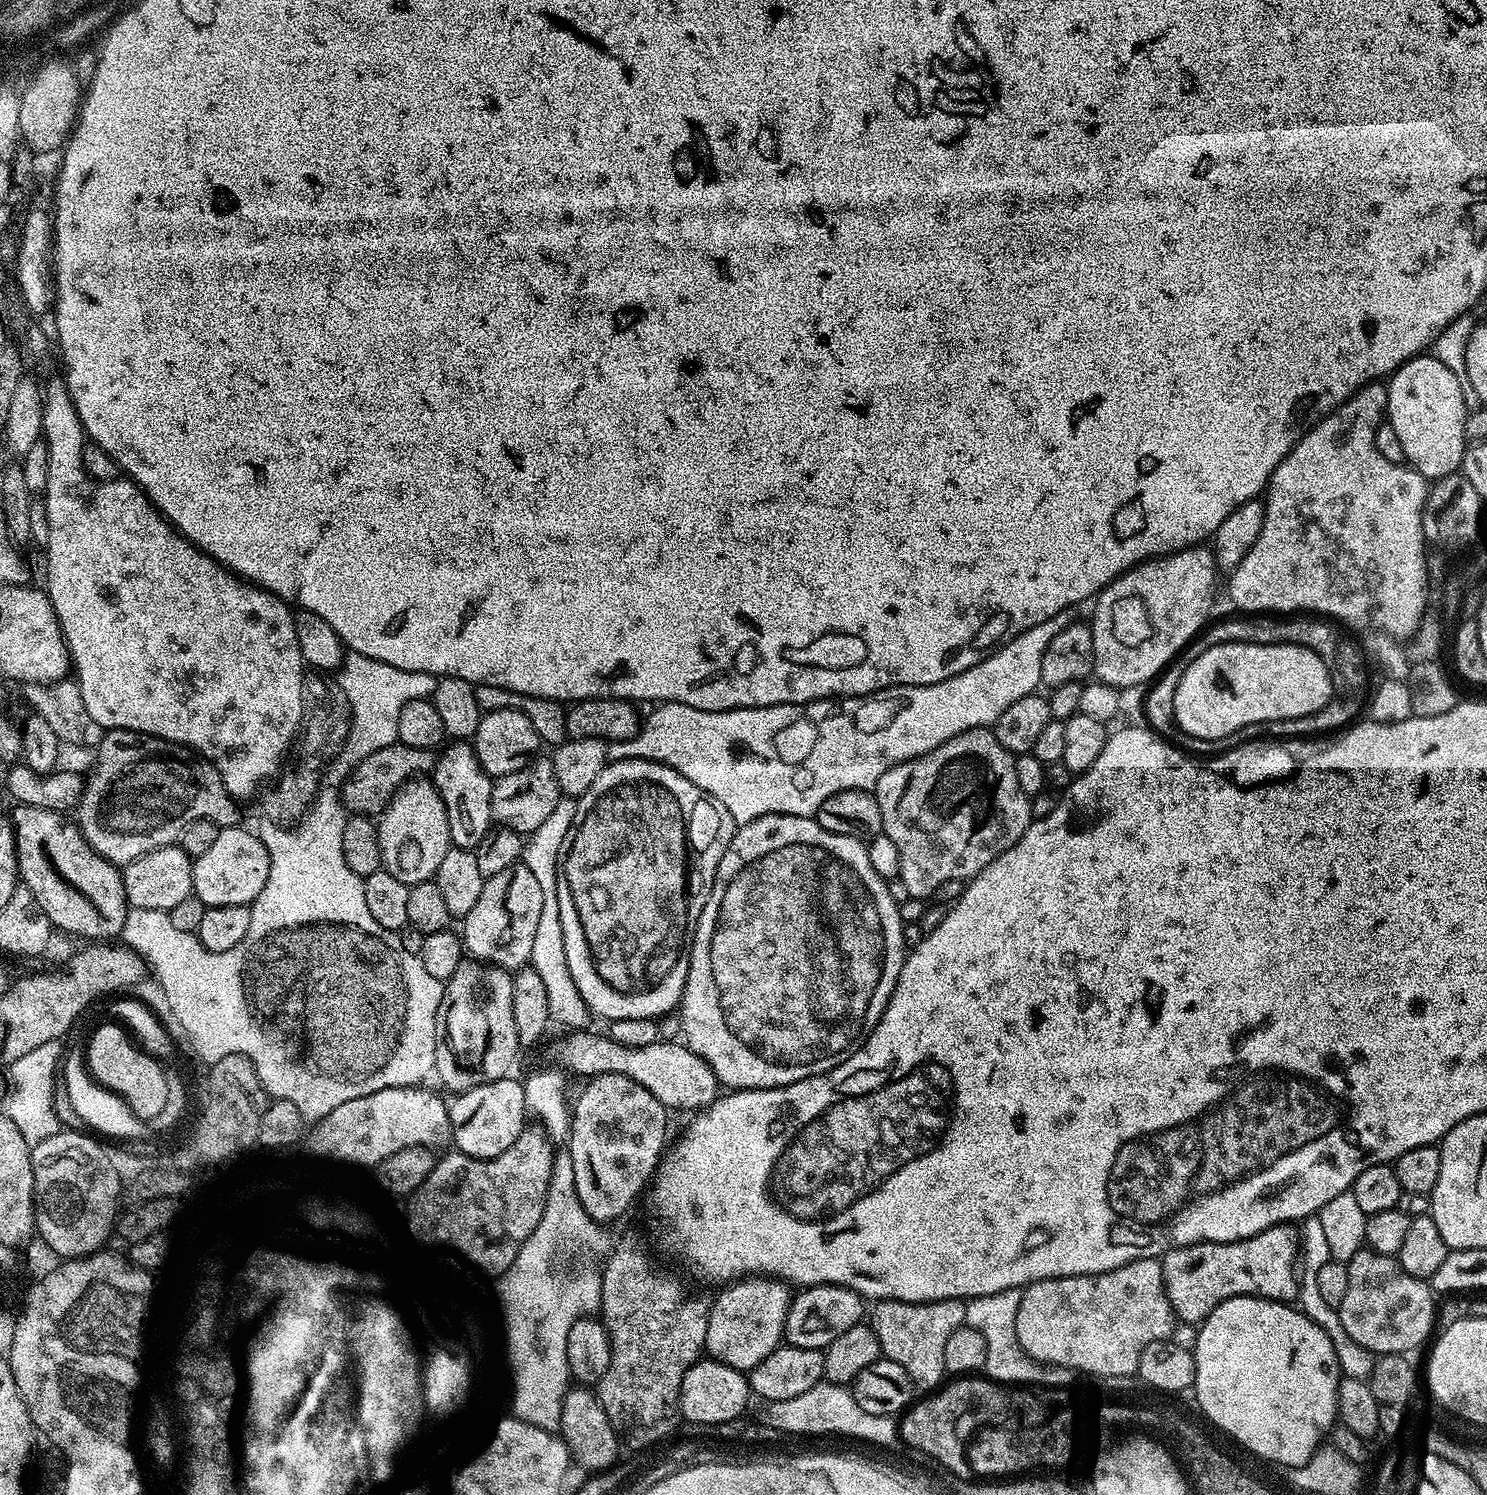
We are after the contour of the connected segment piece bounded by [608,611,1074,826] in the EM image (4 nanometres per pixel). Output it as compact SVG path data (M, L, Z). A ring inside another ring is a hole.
M1071 611L1054 614L1054 618L1046 618L1046 622L1038 622L1038 626L1030 626L1030 630L1018 634L1013 640L1003 644L991 656L987 656L982 662L970 666L970 670L966 670L962 674L954 674L954 678L946 678L942 682L934 682L933 684L899 684L897 688L884 688L881 692L871 692L868 696L845 696L830 700L815 700L809 704L779 704L778 706L766 706L765 708L735 708L725 712L707 712L706 710L698 710L694 706L664 702L653 707L656 709L649 716L645 715L643 717L640 729L632 738L611 741L608 744L608 754L609 757L617 760L652 760L655 764L664 764L668 768L678 770L683 776L690 778L690 782L694 782L694 786L701 788L707 796L722 802L722 806L726 810L730 810L737 826L749 824L754 822L754 818L762 818L770 814L815 817L816 811L822 806L822 802L826 802L826 798L830 798L842 790L875 789L878 778L882 778L882 774L886 774L886 770L890 770L907 760L918 758L922 754L942 746L942 742L946 742L966 730L995 725L996 719L1000 717L1002 710L1006 710L1006 706L1018 702L1018 698L1033 695L1041 687L1042 654L1046 654L1046 646L1050 646L1054 634L1058 634L1058 630L1062 630L1068 624L1073 623L1074 616L1072 615Z

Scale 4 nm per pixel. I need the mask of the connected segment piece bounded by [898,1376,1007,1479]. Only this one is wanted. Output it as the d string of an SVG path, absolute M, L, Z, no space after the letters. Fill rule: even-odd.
M984 1376L955 1377L936 1391L925 1395L928 1397L924 1400L915 1401L903 1413L898 1426L899 1435L903 1442L905 1440L912 1447L943 1460L955 1476L967 1479L970 1469L965 1460L971 1439L968 1434L970 1422L976 1420L980 1406L996 1406L996 1402L1002 1404L1000 1398L1006 1390L1003 1385Z

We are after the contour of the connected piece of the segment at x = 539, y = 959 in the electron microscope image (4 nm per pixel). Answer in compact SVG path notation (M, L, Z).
M562 802L556 811L550 814L550 818L546 822L542 822L542 826L538 830L527 833L522 863L528 867L530 874L534 874L534 878L538 878L538 886L542 886L542 915L538 917L538 931L534 933L534 950L530 967L538 970L542 982L546 985L553 1021L557 1025L565 1024L565 1029L580 1030L587 1025L584 1023L590 1019L590 1013L588 1004L582 1002L580 988L574 986L572 964L566 962L564 918L558 914L558 902L556 901L556 879L562 874L560 871L562 842L566 838L566 830L570 830L573 811L571 803Z

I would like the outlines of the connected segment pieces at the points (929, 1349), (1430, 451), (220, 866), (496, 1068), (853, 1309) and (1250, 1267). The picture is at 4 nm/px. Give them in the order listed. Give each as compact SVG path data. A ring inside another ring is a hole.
M901 1300L879 1301L873 1307L876 1308L873 1312L871 1309L870 1326L880 1342L883 1359L898 1362L898 1366L910 1374L917 1389L935 1389L945 1379L946 1341L950 1339L950 1334L954 1334L954 1330L965 1323L965 1305L962 1300L932 1300L929 1304L911 1304Z
M1421 354L1391 373L1386 387L1386 420L1398 434L1405 461L1429 482L1441 480L1452 472L1460 472L1464 463L1464 450L1470 440L1470 410L1466 406L1466 398L1462 398L1460 379L1454 370L1450 370L1450 366L1434 355Z
M241 826L221 827L218 838L206 850L206 854L195 857L192 862L192 895L196 896L209 908L218 906L252 905L262 894L262 886L266 886L266 878L270 878L270 854L266 850L263 839L252 832L247 832Z
M465 958L458 966L458 970L454 970L452 977L446 981L444 997L438 1006L438 1014L436 1015L436 1067L434 1069L434 1076L435 1079L440 1079L449 1088L449 1093L465 1092L474 1086L482 1086L486 1082L505 1079L511 1073L508 1071L511 1070L512 1063L516 1060L516 1055L521 1055L522 1049L518 1042L518 1029L514 1027L514 982L512 977L513 973L509 969L500 968L496 964L485 964L478 960Z
M813 1284L805 1287L793 1295L784 1327L784 1340L794 1348L828 1348L834 1338L846 1334L850 1326L865 1319L864 1304L866 1305L865 1297L859 1292L837 1284Z
M1288 1222L1262 1230L1249 1240L1172 1248L1162 1257L1164 1289L1168 1291L1173 1313L1196 1326L1227 1300L1259 1298L1295 1301L1298 1296L1298 1261L1301 1256L1299 1231Z

